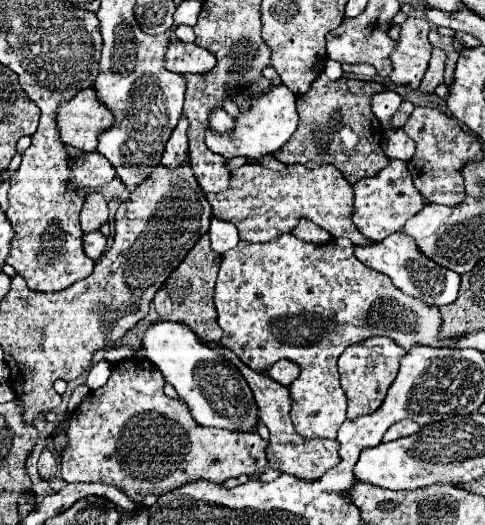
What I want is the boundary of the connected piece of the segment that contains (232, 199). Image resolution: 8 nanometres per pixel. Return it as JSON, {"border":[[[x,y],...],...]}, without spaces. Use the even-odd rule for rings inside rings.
{"border":[[[244,164],[238,170],[230,172],[230,186],[224,192],[218,194],[206,194],[206,200],[212,206],[212,216],[232,222],[238,232],[240,240],[246,242],[268,242],[276,236],[282,236],[286,232],[292,232],[292,228],[298,224],[300,218],[308,218],[316,222],[320,228],[330,232],[334,238],[350,238],[354,244],[366,244],[368,240],[360,234],[360,230],[354,228],[352,222],[352,186],[344,180],[340,170],[336,166],[318,166],[314,170],[308,170],[304,166],[286,166],[286,172],[276,172],[262,168],[260,164]]]}

